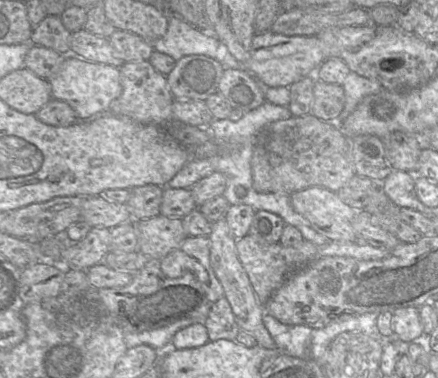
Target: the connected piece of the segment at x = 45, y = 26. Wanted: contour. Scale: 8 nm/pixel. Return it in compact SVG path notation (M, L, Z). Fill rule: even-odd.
M46 16L37 26L34 27L30 42L37 46L44 46L62 55L70 53L70 36L62 24L59 16Z

